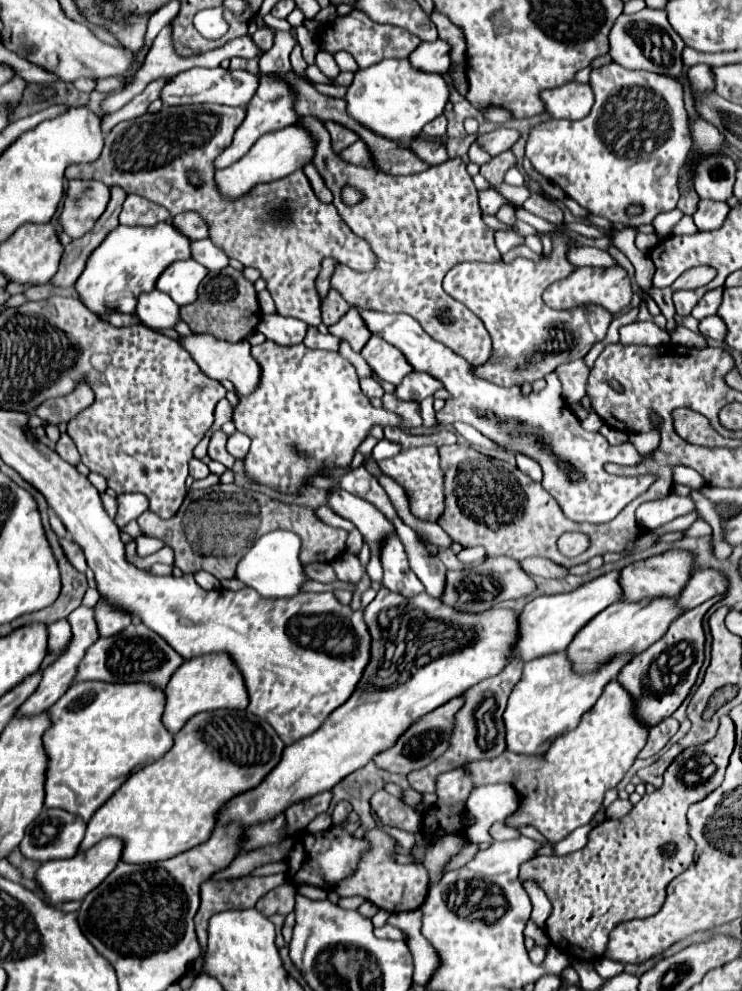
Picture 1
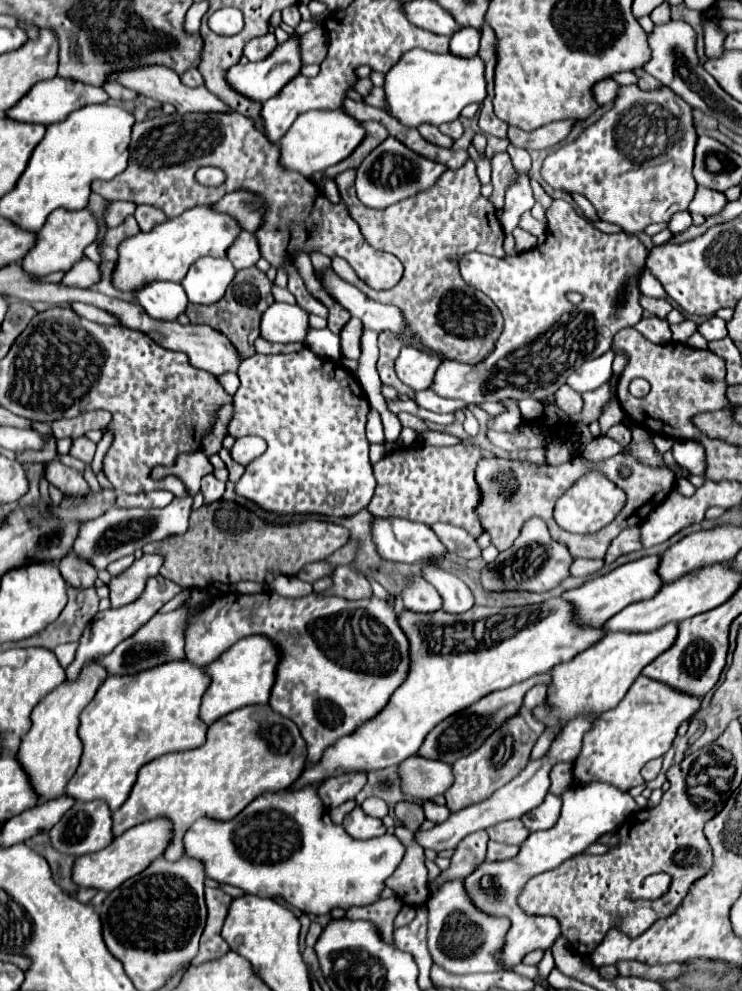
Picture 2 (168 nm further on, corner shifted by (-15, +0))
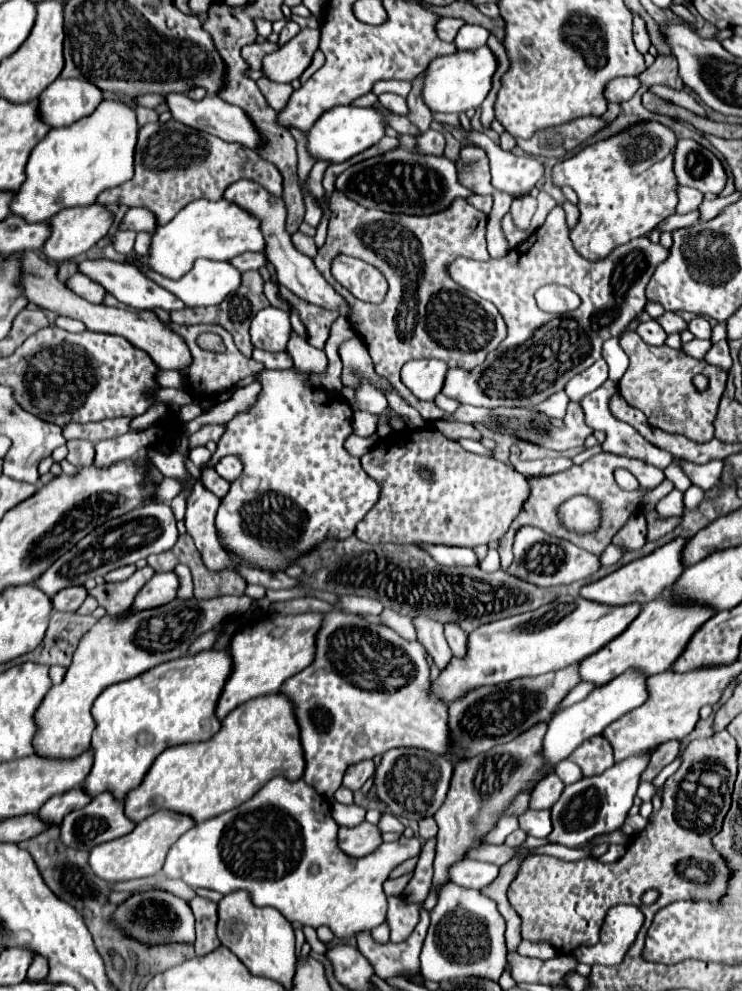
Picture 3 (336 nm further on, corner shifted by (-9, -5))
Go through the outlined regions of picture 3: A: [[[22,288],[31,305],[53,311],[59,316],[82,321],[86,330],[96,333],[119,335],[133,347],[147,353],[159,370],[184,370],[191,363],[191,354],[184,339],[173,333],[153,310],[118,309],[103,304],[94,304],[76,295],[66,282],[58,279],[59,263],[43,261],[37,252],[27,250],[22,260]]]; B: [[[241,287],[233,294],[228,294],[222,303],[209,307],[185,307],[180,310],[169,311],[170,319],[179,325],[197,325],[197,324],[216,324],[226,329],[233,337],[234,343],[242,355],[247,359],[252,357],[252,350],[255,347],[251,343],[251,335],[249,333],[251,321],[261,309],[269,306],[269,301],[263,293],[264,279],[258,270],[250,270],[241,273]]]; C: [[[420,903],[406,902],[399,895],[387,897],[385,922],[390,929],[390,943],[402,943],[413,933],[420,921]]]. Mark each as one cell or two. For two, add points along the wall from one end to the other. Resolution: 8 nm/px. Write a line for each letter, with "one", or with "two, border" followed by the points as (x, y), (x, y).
A: one
B: one
C: one

